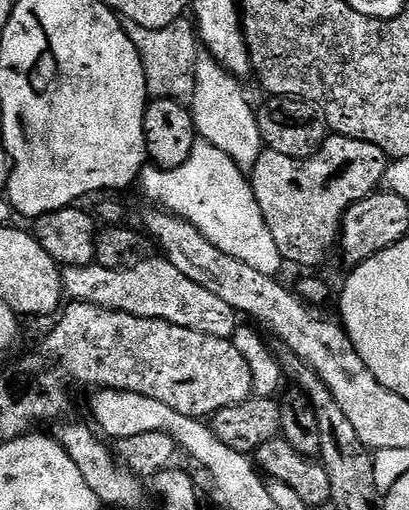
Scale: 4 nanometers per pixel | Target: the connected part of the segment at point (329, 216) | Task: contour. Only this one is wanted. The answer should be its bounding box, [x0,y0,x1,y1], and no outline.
[248,133,388,266]

